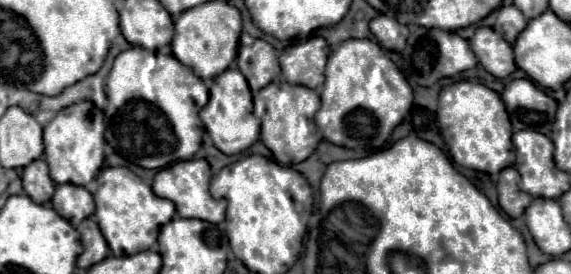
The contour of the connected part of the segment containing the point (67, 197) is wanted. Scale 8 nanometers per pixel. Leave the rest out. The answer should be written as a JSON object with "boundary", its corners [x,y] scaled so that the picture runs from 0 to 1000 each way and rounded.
{"boundary":[[[102,672],[91,715],[91,759],[109,796],[123,803],[123,818],[137,825],[147,796],[165,781],[165,730],[161,708],[144,679]]]}

